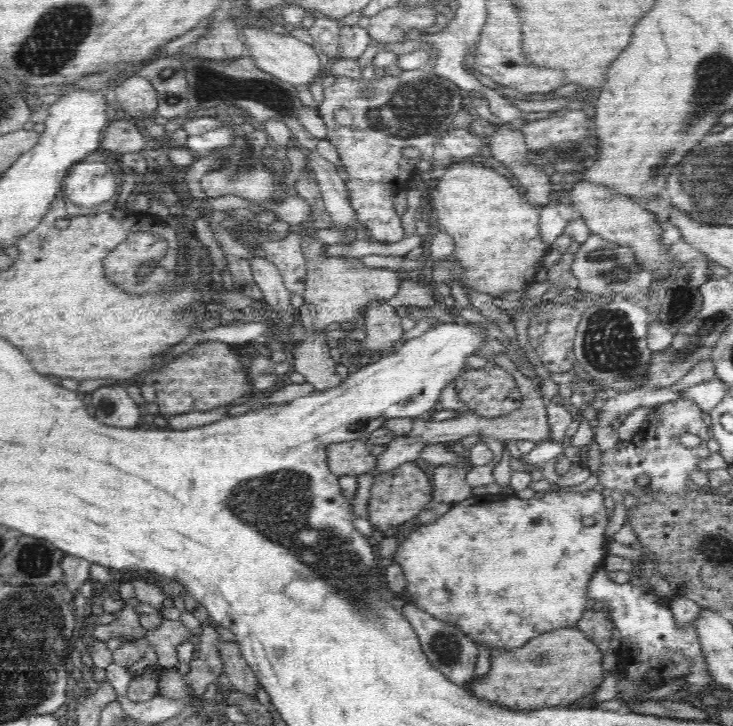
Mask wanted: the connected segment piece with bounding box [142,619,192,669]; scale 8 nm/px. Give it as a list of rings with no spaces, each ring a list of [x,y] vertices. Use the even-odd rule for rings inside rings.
[[[163,619],[160,628],[153,632],[147,631],[142,640],[146,641],[146,646],[154,647],[158,657],[157,664],[166,669],[177,667],[176,647],[182,642],[190,641],[191,636],[191,630],[180,619]]]

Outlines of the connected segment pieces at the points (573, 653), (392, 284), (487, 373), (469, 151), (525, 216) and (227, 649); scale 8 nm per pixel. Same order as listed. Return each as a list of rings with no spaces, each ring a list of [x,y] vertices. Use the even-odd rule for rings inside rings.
[[[572,627],[558,628],[548,633],[543,633],[542,636],[530,640],[528,644],[524,644],[520,650],[514,650],[514,652],[492,652],[492,668],[489,672],[482,676],[476,676],[474,680],[470,682],[470,692],[472,694],[486,699],[487,701],[494,702],[502,707],[510,708],[511,710],[535,710],[542,709],[543,707],[569,707],[578,698],[585,697],[586,695],[596,691],[596,687],[604,680],[604,667],[602,667],[602,652],[600,648],[592,643],[583,633],[582,630],[578,630]]]
[[[307,229],[299,236],[302,239],[302,254],[306,259],[306,278],[308,282],[303,292],[304,305],[299,307],[302,338],[299,347],[291,347],[291,371],[300,372],[306,377],[306,383],[314,385],[317,390],[340,386],[343,380],[336,373],[336,363],[330,358],[328,332],[326,328],[336,322],[350,321],[355,323],[359,310],[372,301],[388,300],[396,296],[401,285],[398,273],[387,268],[368,268],[362,261],[342,256],[326,257],[323,254],[323,243],[308,238]]]
[[[490,360],[482,370],[466,368],[460,377],[455,379],[456,392],[464,404],[467,404],[477,416],[498,418],[513,413],[520,408],[522,395],[516,379],[499,365],[494,365]]]
[[[452,128],[439,142],[450,151],[450,155],[454,158],[474,158],[474,156],[488,153],[483,138],[470,134],[466,129]]]
[[[462,162],[448,166],[444,176],[430,186],[433,189],[433,214],[441,230],[454,240],[455,249],[451,256],[463,268],[463,282],[469,288],[500,298],[505,291],[526,289],[537,281],[537,272],[542,268],[540,258],[551,246],[546,245],[538,233],[540,208],[530,204],[525,195],[518,192],[513,180],[498,174],[492,167],[484,168],[476,163]]]
[[[221,642],[219,655],[223,662],[222,671],[226,672],[233,684],[232,690],[255,698],[260,682],[256,673],[242,657],[240,646],[232,642]]]

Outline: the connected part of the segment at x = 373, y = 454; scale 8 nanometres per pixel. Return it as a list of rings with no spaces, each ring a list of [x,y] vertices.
[[[360,439],[326,446],[328,468],[338,476],[372,472],[378,455],[379,450]]]

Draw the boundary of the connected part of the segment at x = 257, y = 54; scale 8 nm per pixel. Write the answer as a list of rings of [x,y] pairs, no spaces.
[[[254,25],[244,26],[239,34],[246,46],[246,54],[254,59],[256,67],[270,73],[279,80],[296,86],[311,84],[323,69],[315,48],[292,37],[289,33],[277,34],[270,30],[256,28]]]

